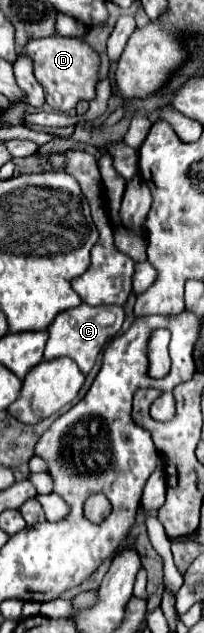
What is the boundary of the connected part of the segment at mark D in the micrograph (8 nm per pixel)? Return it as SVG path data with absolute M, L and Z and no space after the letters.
M53 35L47 39L35 39L35 43L29 43L23 51L31 51L31 57L35 59L35 77L43 85L51 109L69 113L79 101L95 99L95 87L99 83L99 53L83 39Z

